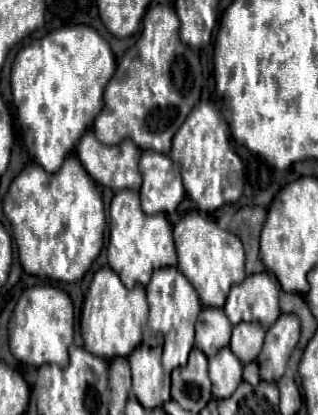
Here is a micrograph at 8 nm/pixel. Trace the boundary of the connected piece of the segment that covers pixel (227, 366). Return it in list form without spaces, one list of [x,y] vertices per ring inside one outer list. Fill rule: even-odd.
[[[228,347],[210,359],[210,379],[214,399],[230,397],[238,383],[242,383],[242,363]]]

